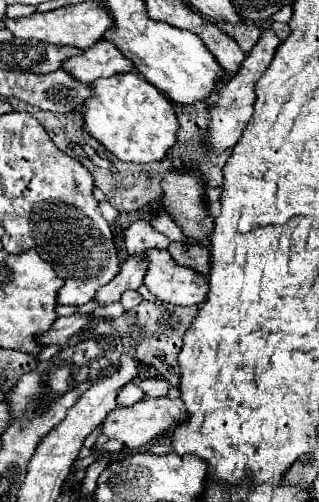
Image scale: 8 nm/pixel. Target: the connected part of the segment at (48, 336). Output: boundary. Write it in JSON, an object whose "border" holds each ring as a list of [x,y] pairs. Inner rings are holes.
{"border":[[[76,314],[76,316],[66,316],[66,318],[58,318],[48,332],[38,334],[38,342],[42,342],[44,346],[48,344],[66,344],[66,340],[72,334],[78,334],[84,326],[88,324],[88,314]]]}

